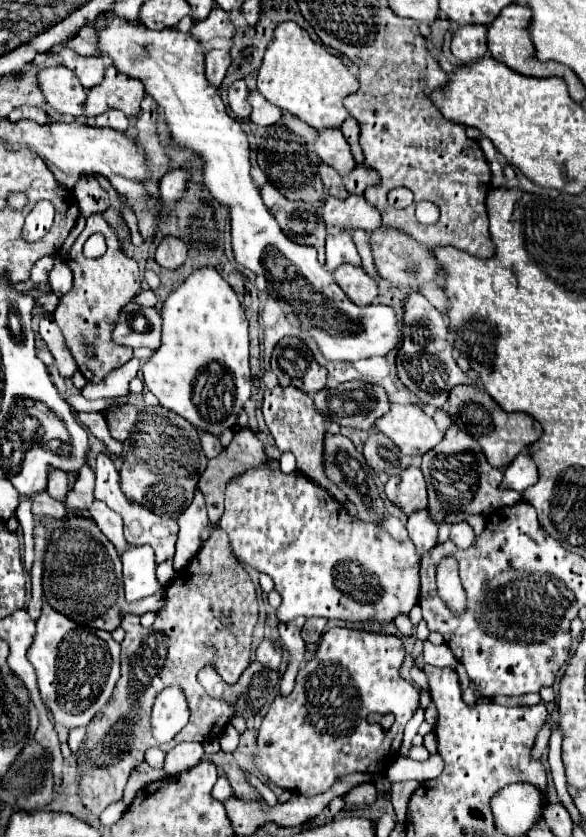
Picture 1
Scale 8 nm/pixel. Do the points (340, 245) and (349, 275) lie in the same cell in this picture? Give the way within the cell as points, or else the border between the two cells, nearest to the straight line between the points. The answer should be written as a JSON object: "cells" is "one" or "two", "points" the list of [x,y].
{"cells":"two","points":[[333,273],[336,269],[338,269],[338,267],[340,267],[340,265],[343,265],[344,263],[360,266]]}

